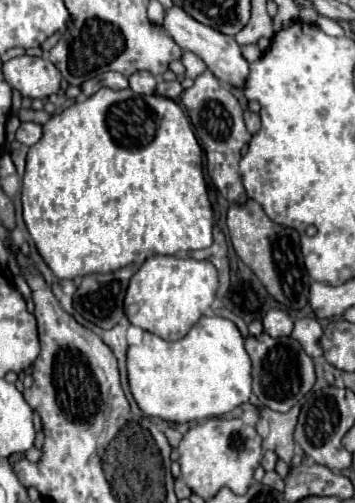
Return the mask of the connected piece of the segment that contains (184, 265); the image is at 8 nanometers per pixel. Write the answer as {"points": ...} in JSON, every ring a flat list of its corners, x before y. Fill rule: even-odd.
{"points":[[154,255,132,275,124,311,132,325,160,335,166,341,182,339,190,327,210,309,218,289,218,271,210,261,178,259,174,255]]}

